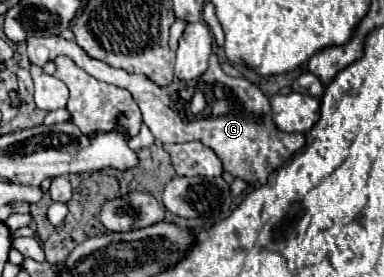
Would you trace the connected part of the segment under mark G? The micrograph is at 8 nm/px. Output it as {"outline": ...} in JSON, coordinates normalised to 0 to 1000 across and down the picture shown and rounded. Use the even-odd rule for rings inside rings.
{"outline":[[[156,130],[73,137],[68,173],[73,173],[78,224],[94,238],[115,238],[125,217],[146,209],[151,195],[172,195],[245,282],[339,325],[344,354],[370,397],[375,448],[391,462],[406,505],[417,505],[422,520],[500,513],[500,505],[536,520],[568,556],[589,621],[599,621],[609,643],[630,643],[656,679],[688,671],[703,621],[729,606],[750,570],[760,570],[797,520],[792,484],[755,484],[724,469],[708,433],[703,361],[682,339],[682,325],[641,282],[594,274],[573,245],[563,195],[547,202],[547,238],[516,289],[495,289],[495,296],[453,289],[443,310],[417,318],[401,310],[380,274],[328,267],[323,253],[286,245],[271,224],[240,217],[234,202],[224,202],[224,188],[208,166],[198,166],[198,152],[161,144]],[[505,347],[531,354],[531,383],[521,368],[505,368]]]}

